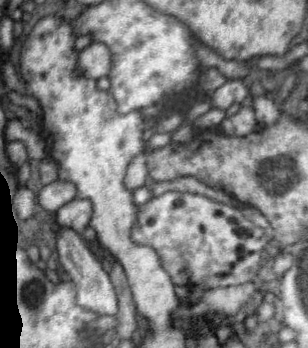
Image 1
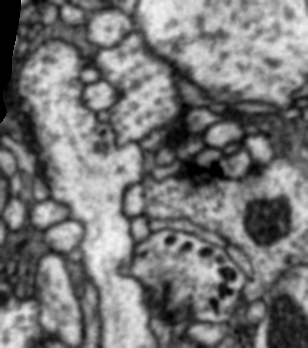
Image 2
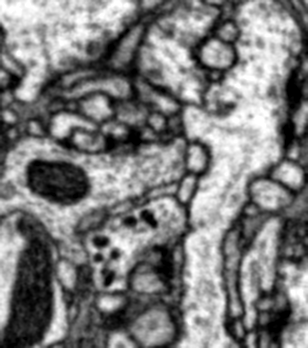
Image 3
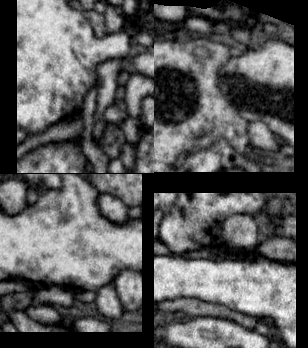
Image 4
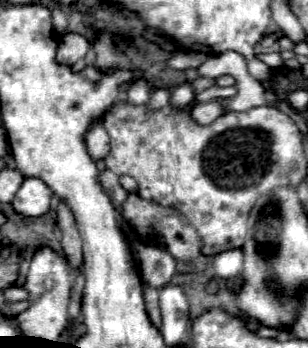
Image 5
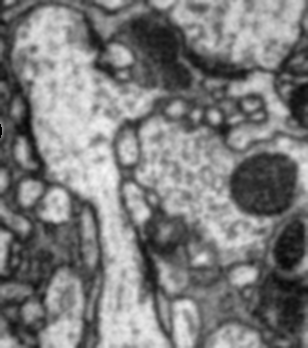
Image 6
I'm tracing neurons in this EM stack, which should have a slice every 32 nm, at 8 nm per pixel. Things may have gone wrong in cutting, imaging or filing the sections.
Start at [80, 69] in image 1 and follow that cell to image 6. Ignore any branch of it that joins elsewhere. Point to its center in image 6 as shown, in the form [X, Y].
[116, 55]

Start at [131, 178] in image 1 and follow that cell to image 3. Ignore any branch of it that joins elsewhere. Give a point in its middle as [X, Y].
[196, 161]

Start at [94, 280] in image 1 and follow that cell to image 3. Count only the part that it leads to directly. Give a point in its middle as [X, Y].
[257, 276]

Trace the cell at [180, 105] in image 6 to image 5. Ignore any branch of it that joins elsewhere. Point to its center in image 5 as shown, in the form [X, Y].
[139, 93]

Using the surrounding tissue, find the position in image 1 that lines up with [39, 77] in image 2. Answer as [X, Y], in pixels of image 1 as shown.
[39, 57]

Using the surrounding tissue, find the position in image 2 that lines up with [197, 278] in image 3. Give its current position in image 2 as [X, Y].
[133, 322]

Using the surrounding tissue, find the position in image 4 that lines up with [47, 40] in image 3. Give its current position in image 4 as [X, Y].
[69, 53]

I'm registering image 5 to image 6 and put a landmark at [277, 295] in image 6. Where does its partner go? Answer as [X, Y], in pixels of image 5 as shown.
[264, 281]

